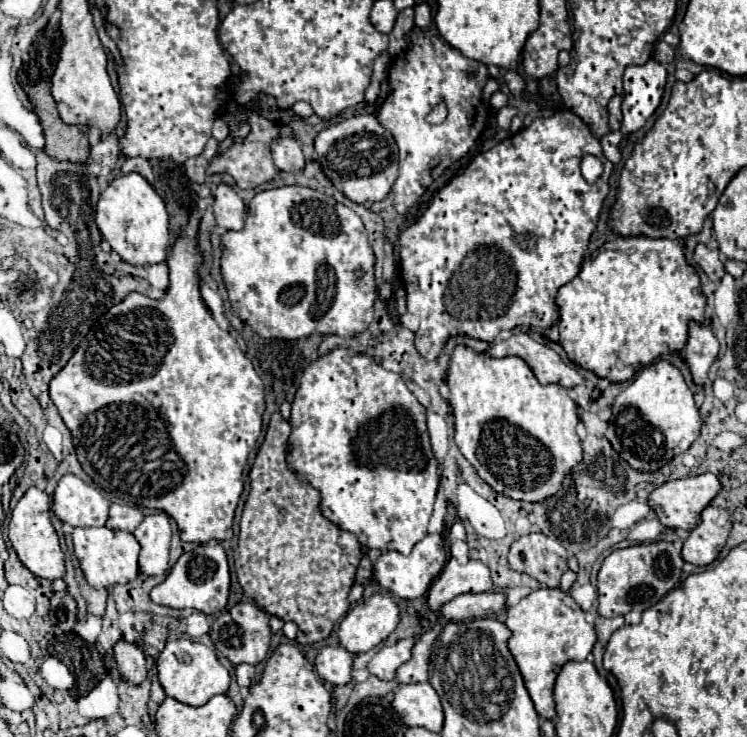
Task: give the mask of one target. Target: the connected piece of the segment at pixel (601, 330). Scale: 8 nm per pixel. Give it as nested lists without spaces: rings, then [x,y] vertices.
[[[616,237],[604,243],[592,259],[584,261],[580,273],[558,291],[556,301],[560,307],[560,345],[568,359],[610,383],[628,381],[654,359],[682,351],[688,341],[688,323],[706,321],[706,295],[702,293],[700,277],[696,269],[688,265],[682,241],[672,239]]]

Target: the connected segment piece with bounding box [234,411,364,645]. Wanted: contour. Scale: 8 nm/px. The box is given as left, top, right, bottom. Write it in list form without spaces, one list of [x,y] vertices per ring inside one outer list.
[[[276,411],[270,417],[270,425],[264,437],[264,443],[258,449],[254,465],[250,469],[250,495],[246,499],[242,519],[240,519],[240,535],[238,547],[234,549],[234,567],[236,577],[244,593],[256,601],[256,605],[280,617],[282,621],[294,621],[298,625],[296,643],[310,645],[324,641],[334,625],[348,613],[348,593],[354,585],[354,575],[360,559],[364,557],[362,545],[354,537],[354,533],[338,529],[334,523],[324,519],[318,509],[320,495],[314,487],[302,483],[288,467],[286,467],[286,441],[290,435],[290,423]]]

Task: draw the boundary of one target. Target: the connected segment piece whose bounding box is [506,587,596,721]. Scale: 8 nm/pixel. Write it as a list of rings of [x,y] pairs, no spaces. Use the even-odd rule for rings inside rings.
[[[548,587],[536,589],[528,597],[520,599],[518,605],[508,607],[506,625],[512,631],[512,637],[508,639],[508,649],[518,663],[526,689],[534,701],[536,713],[542,719],[552,721],[556,717],[556,705],[554,705],[556,675],[564,663],[572,659],[584,661],[590,655],[596,643],[594,625],[586,621],[586,613],[570,597],[570,593]]]

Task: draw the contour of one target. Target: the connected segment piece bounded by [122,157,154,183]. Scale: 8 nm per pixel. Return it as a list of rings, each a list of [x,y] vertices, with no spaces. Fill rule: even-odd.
[[[132,157],[132,159],[126,159],[124,165],[122,165],[122,173],[140,173],[148,183],[154,183],[154,173],[152,173],[152,165],[142,159],[142,157]]]

